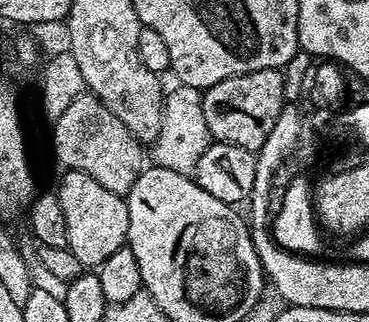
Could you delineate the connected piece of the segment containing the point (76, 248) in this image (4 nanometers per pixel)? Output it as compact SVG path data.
M63 173L58 195L62 202L62 214L66 214L66 238L68 249L82 266L98 266L114 254L114 250L125 247L128 239L128 202L125 197L106 190L106 186L94 182L90 174Z

